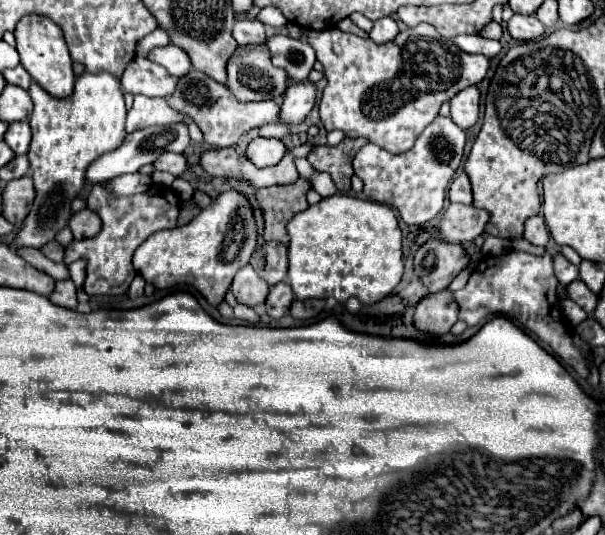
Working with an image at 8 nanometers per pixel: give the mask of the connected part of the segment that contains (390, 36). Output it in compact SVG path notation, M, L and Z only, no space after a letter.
M383 17L373 23L373 29L369 31L369 39L373 39L375 43L389 43L395 39L397 33L399 33L397 23L391 17Z

